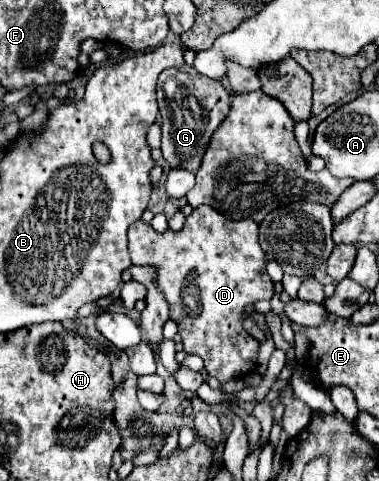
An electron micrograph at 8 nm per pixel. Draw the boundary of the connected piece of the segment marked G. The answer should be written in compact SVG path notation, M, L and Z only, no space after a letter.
M192 65L166 69L158 77L158 107L162 115L162 155L172 167L196 171L214 129L230 109L230 93L220 81L202 77Z

